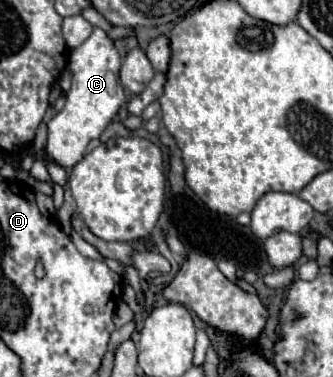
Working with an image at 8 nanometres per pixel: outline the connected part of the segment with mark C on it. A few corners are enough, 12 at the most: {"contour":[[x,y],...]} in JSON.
{"contour":[[95,27],[71,51],[71,91],[47,157],[71,169],[127,103],[121,55]]}

